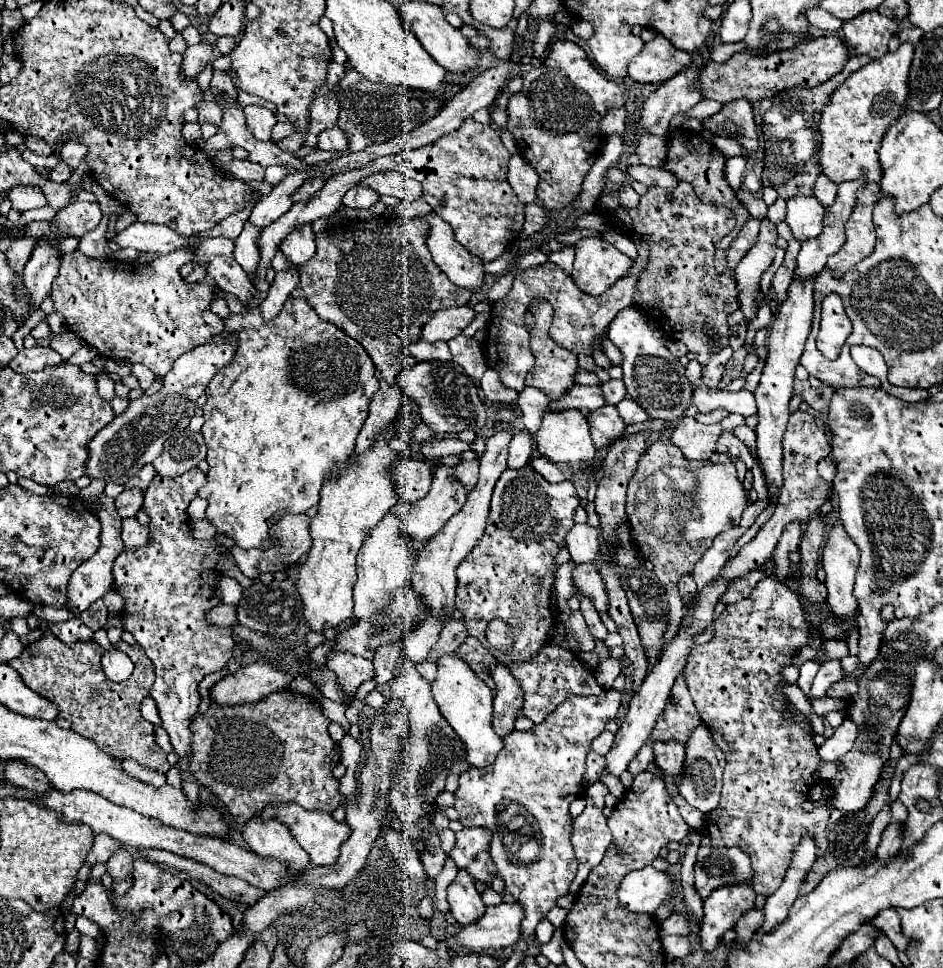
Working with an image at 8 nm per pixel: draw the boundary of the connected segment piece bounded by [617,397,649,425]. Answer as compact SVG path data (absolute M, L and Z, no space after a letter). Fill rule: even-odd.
M625 397L619 405L619 415L621 419L625 421L625 425L631 425L631 423L641 423L641 421L647 421L649 415L645 415L645 411L641 411L641 407L637 407L637 403L633 403L633 399Z

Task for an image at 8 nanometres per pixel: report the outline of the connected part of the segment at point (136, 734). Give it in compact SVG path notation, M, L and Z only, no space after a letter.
M45 631L37 641L29 643L17 659L9 661L9 665L21 675L29 689L59 707L59 717L67 719L75 733L95 741L103 753L111 757L137 759L153 771L167 773L171 769L167 755L153 739L153 725L139 713L139 705L149 695L155 681L155 667L145 655L143 647L133 647L125 641L119 641L115 647L125 651L135 665L135 671L123 683L115 683L103 673L103 649L95 641L77 641L73 645L65 645L51 631Z

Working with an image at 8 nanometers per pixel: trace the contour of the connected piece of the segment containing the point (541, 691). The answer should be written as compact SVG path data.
M549 643L540 649L533 661L513 663L509 669L513 671L513 675L519 679L521 687L523 687L523 693L525 693L523 713L533 723L541 723L569 695L599 695L603 691L601 685L597 683L595 675L589 669L585 669L585 665L579 661L579 657L573 652L565 651L555 643Z

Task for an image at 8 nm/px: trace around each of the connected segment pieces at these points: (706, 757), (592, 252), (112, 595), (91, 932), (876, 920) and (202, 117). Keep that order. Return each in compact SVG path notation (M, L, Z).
M701 721L691 737L687 739L687 757L683 763L683 773L679 779L679 793L685 797L685 801L693 807L697 807L701 813L709 813L719 805L721 785L723 785L723 767L725 767L725 753L717 747L717 743L711 737L711 731Z
M585 237L575 243L575 267L571 277L581 291L601 295L631 267L631 263L627 255L605 239Z
M113 589L103 597L103 601L105 601L105 605L107 605L109 611L117 611L117 613L121 613L123 607L125 607L125 599L121 599L121 595L119 595L117 591L113 591Z
M79 915L77 917L77 923L75 923L75 927L77 927L77 931L79 933L85 933L85 935L89 935L89 937L99 937L99 927L91 921L91 919L87 919L87 917L83 917L83 915Z
M883 909L883 911L879 911L873 919L869 919L869 923L875 929L881 929L885 935L889 935L891 943L899 951L905 951L905 947L909 945L909 939L905 939L905 935L901 935L901 923L899 923L899 915L897 915L895 909Z
M203 101L199 107L199 123L221 123L221 109L217 103L207 103Z

